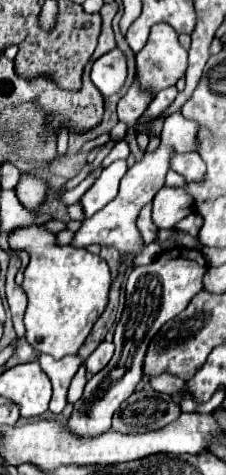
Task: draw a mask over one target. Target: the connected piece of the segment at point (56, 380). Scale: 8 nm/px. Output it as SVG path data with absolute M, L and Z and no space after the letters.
M46 354L40 356L40 366L50 376L52 388L54 388L54 394L52 394L52 400L50 400L50 412L60 414L64 410L70 380L74 378L74 374L78 372L78 368L82 364L84 364L82 358L78 358L76 354L74 356L64 356L60 360L56 360L52 356L46 356Z

